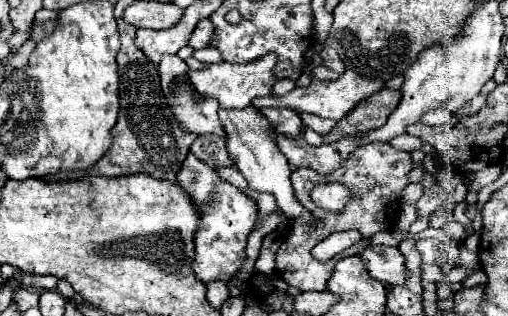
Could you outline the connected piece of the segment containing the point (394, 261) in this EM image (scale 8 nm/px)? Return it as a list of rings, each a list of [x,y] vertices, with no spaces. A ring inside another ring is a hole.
[[[366,247],[364,251],[360,251],[360,257],[370,277],[388,285],[402,285],[406,281],[406,259],[396,247]]]

